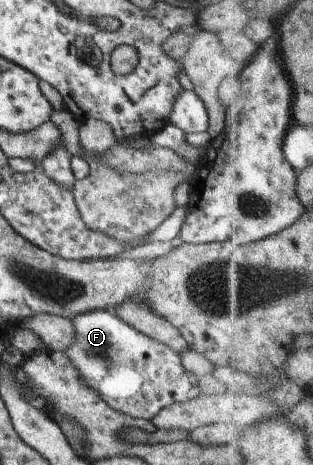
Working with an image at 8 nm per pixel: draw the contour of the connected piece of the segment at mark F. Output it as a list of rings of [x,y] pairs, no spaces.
[[[108,309],[80,314],[70,321],[76,339],[64,353],[108,407],[151,421],[162,408],[199,395],[198,377],[184,369],[177,353],[144,337]]]

